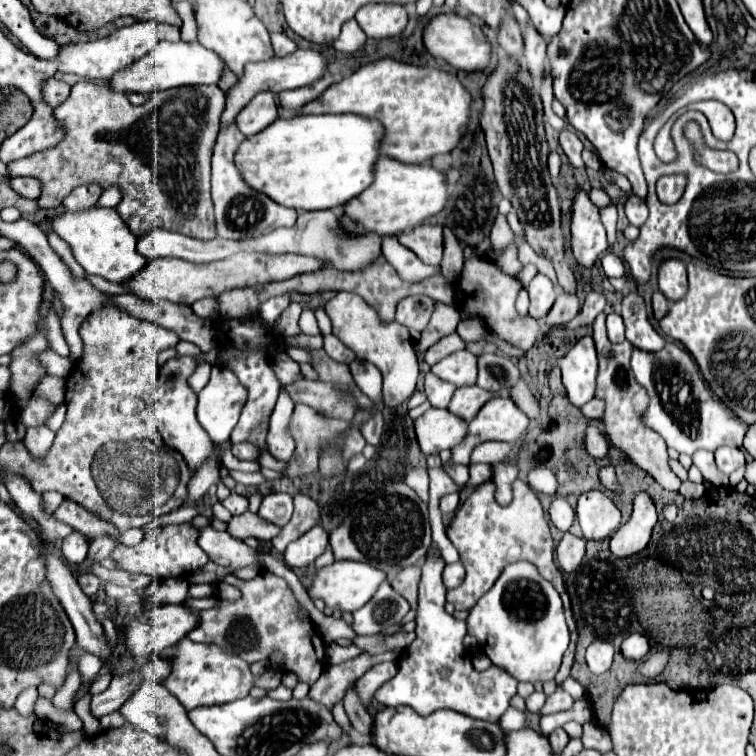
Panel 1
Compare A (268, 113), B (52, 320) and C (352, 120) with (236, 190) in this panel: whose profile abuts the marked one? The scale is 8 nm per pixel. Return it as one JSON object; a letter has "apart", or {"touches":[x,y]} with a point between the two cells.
{"A":{"touches":[239,129]},"B":"apart","C":{"touches":[253,187]}}

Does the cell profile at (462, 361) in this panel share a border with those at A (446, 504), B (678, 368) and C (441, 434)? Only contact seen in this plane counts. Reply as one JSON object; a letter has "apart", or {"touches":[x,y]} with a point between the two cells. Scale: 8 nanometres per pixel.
{"A":"apart","B":"apart","C":"apart"}

